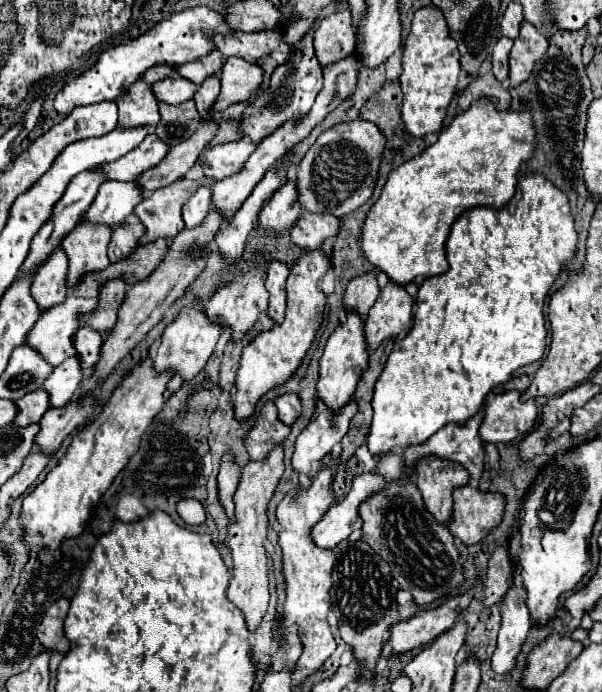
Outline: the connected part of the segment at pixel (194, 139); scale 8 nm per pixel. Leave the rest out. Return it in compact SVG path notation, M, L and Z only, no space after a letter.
M215 120L213 122L201 122L197 128L197 134L193 134L185 142L179 142L177 146L173 146L169 150L169 154L157 166L143 172L137 178L137 182L145 190L157 190L157 188L173 184L175 180L179 180L179 176L183 176L197 162L197 158L201 156L201 152L213 140L215 134L217 134L217 122Z

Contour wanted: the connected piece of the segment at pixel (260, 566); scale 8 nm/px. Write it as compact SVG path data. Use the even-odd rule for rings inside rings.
M275 444L275 448L259 462L247 462L241 472L239 486L233 494L235 502L235 522L229 524L229 548L233 552L233 578L227 588L227 598L243 612L247 630L253 634L265 612L269 602L269 578L267 578L267 556L263 542L267 540L267 504L275 492L275 486L279 484L283 476L285 464L283 464L283 446Z

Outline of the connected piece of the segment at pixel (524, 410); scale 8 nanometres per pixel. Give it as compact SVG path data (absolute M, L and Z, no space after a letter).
M509 390L489 394L485 402L485 418L479 426L483 442L511 442L525 436L537 420L537 406L533 400L521 402L521 392Z

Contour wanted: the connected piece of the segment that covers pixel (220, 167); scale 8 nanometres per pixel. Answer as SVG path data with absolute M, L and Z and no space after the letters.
M241 138L235 142L225 142L217 144L213 148L207 148L203 152L203 162L205 162L205 176L221 180L229 174L235 174L241 170L245 160L253 154L255 146L249 142L249 138Z

